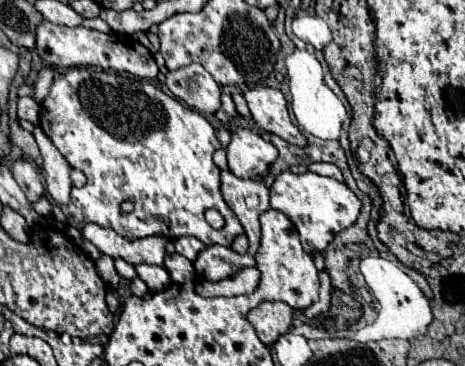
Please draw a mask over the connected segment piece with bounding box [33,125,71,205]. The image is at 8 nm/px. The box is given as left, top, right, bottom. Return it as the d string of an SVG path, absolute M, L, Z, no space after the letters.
M39 125L35 127L33 135L35 135L41 155L43 155L43 171L45 171L47 191L57 205L67 205L69 191L71 191L71 179L69 179L71 165L67 163L67 159L61 155L59 149L51 143L51 139L43 133L43 129Z

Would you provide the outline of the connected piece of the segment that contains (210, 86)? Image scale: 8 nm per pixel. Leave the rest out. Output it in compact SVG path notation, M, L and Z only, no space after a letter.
M199 63L169 71L165 83L177 99L201 113L215 113L221 105L219 85Z

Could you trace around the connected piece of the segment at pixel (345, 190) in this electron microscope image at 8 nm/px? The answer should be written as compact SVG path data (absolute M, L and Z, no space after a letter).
M286 170L279 173L273 181L271 207L283 211L291 219L291 223L297 227L301 235L301 243L305 251L311 251L311 249L321 251L327 247L327 243L333 239L335 233L355 223L361 209L361 201L351 193L347 185L337 183L331 177L321 177L310 171L293 173Z

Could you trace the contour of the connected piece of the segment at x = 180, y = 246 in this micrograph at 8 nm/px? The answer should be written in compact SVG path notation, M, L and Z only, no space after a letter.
M179 237L173 241L173 245L175 245L175 251L187 257L189 261L195 261L197 255L205 249L205 245L197 237Z

